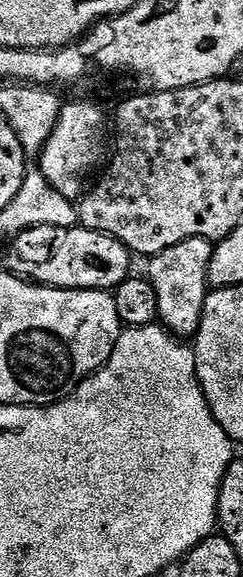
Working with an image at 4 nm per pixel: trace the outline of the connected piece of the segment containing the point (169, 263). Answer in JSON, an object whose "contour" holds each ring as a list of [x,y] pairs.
{"contour":[[[197,237],[169,247],[148,261],[147,274],[159,298],[160,323],[176,337],[191,338],[200,331],[205,299],[209,293],[209,264],[214,251],[212,241]]]}

